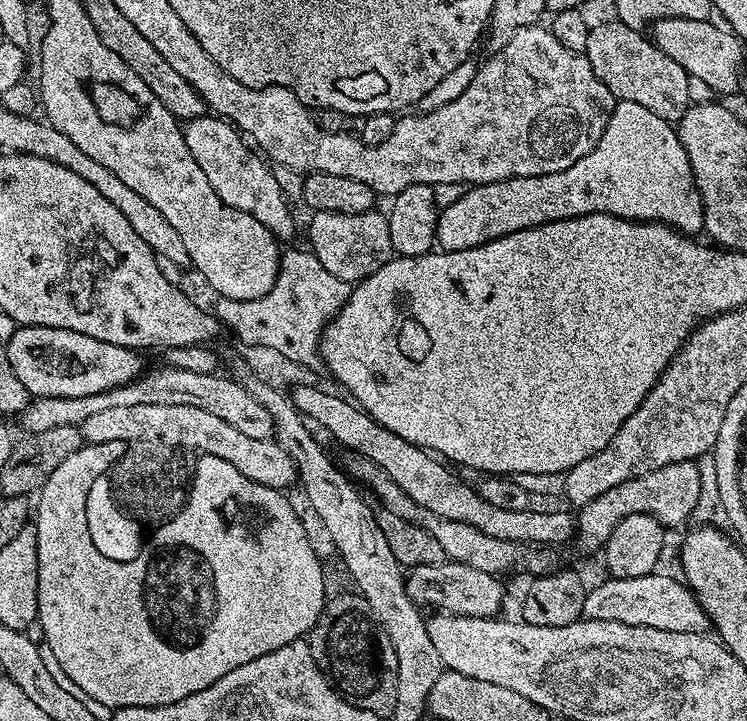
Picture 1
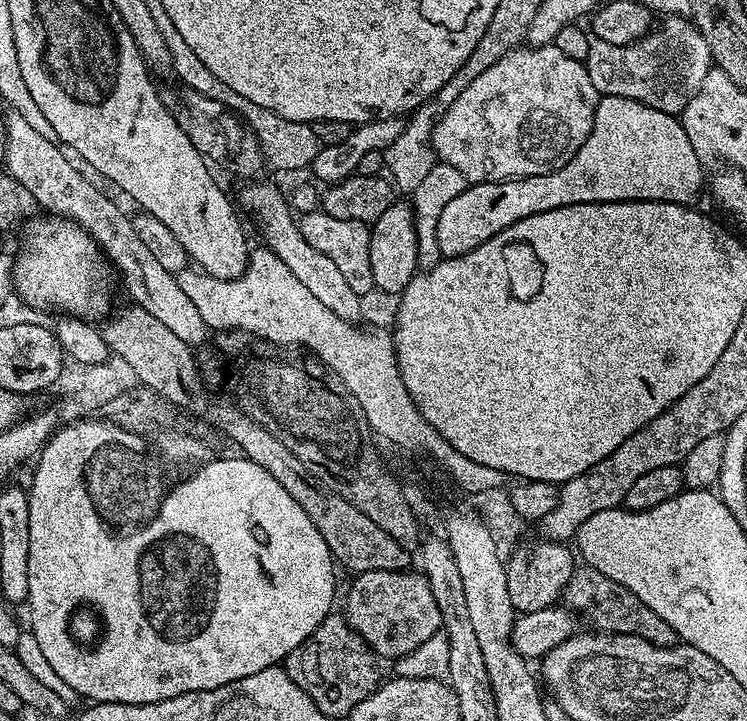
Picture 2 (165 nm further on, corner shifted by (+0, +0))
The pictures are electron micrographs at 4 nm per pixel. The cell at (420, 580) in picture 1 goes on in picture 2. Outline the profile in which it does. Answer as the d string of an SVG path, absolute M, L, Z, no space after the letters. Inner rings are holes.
M370 570L357 575L353 580L353 584L348 588L348 597L344 600L342 615L377 657L397 658L410 654L412 650L421 646L422 642L426 642L436 632L441 631L442 621L438 602L434 602L434 590L430 590L430 582L420 575L419 571Z

